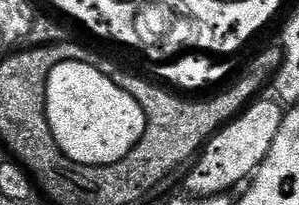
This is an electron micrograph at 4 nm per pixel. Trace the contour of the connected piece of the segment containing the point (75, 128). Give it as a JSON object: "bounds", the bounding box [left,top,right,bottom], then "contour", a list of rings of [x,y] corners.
{"bounds":[46,61,145,167],"contour":[[[79,61],[60,63],[51,69],[46,115],[59,149],[79,167],[117,163],[135,149],[145,132],[145,114],[138,101],[115,83],[112,74]]]}

